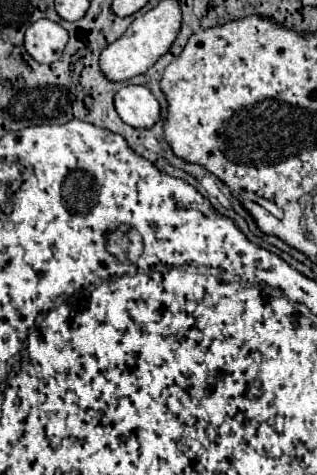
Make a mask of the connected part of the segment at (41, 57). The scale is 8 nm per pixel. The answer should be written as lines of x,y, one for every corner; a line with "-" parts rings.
39,19
25,31
23,47
37,63
53,63
61,57
67,39
69,35
59,23

